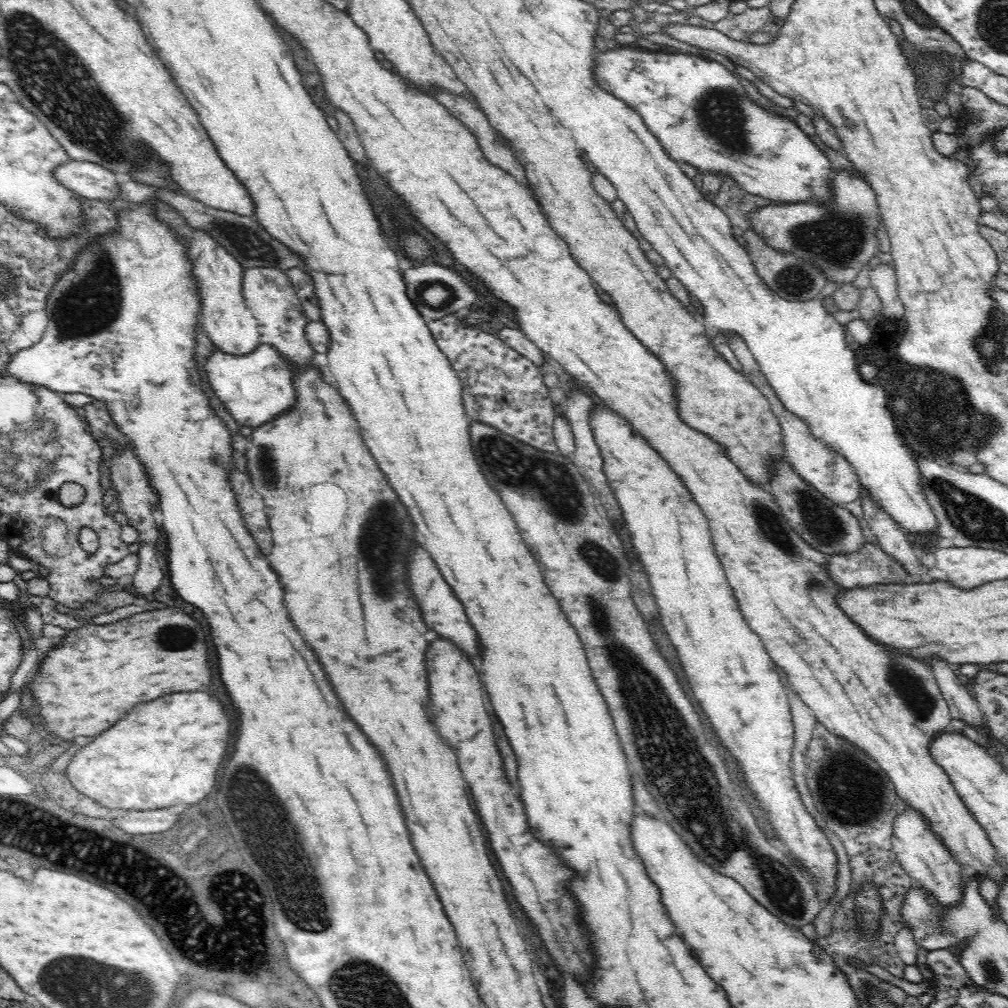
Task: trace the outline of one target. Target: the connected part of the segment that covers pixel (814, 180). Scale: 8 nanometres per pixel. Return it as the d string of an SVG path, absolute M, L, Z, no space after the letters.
M624 46L618 49L603 50L599 49L597 52L597 59L595 62L598 65L597 80L602 86L614 96L621 97L623 101L626 101L629 105L638 110L640 116L645 121L645 125L658 138L660 144L666 149L671 157L678 164L686 162L691 164L699 171L708 171L708 173L714 173L714 175L722 175L725 177L732 177L738 185L742 186L746 192L750 194L756 194L758 196L764 196L764 198L770 198L774 202L786 202L786 203L818 203L818 204L830 204L832 202L833 188L830 187L832 180L830 175L834 172L831 167L830 161L823 155L823 151L816 146L814 137L804 132L797 124L790 118L779 116L771 110L762 108L759 104L756 104L747 94L745 90L743 80L735 74L731 74L726 68L711 59L703 58L702 56L691 55L688 53L670 53L663 52L661 50L638 50L632 46Z

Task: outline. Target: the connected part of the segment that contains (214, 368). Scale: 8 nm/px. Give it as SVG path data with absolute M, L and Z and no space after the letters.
M264 342L248 356L234 356L232 351L216 348L202 360L204 380L222 402L222 410L228 410L236 422L248 424L248 427L262 426L289 411L297 402L297 389L293 385L296 375L312 369L312 366L309 362L290 361L282 352Z

